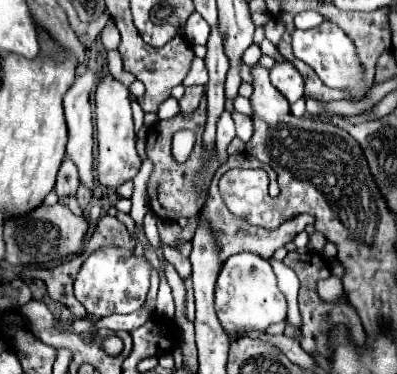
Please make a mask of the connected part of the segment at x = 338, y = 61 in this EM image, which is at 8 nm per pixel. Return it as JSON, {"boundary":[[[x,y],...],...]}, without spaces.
{"boundary":[[[323,21],[321,25],[313,27],[313,29],[307,29],[307,31],[295,31],[293,33],[293,55],[301,61],[305,61],[317,75],[319,79],[327,85],[327,87],[333,87],[333,89],[351,89],[355,93],[357,99],[365,99],[369,89],[363,93],[363,77],[361,77],[361,65],[357,61],[357,53],[355,53],[355,47],[351,43],[351,39],[333,23],[329,21]]]}

